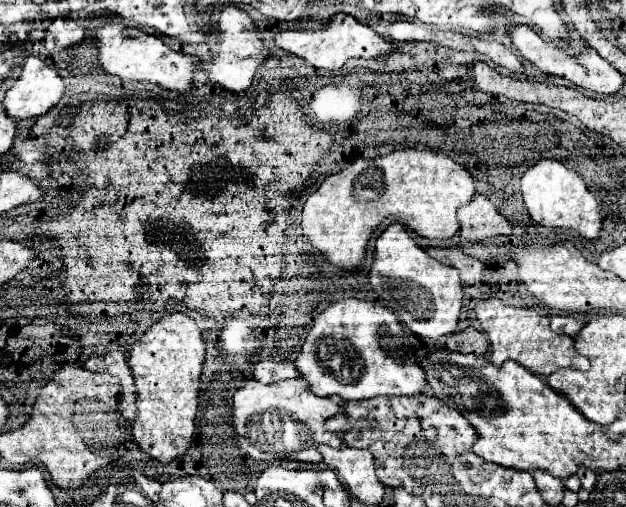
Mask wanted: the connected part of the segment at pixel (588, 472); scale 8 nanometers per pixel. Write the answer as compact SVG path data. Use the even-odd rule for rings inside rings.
M579 465L577 469L577 477L581 479L581 485L585 491L591 491L595 487L595 481L597 481L597 473L593 473L593 469L587 469L585 465Z

